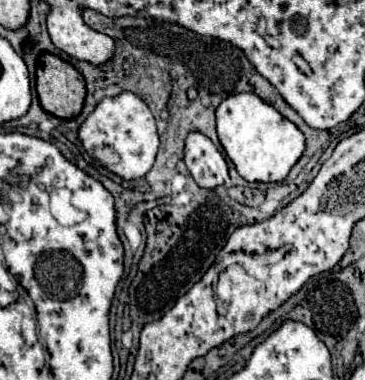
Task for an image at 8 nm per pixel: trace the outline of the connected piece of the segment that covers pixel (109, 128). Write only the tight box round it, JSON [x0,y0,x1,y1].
[79,91,159,179]

